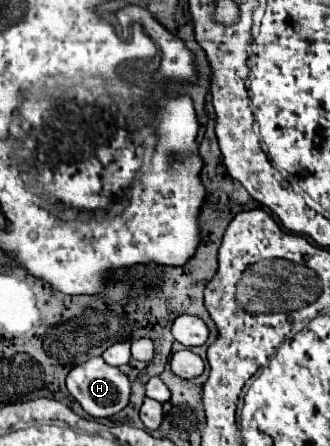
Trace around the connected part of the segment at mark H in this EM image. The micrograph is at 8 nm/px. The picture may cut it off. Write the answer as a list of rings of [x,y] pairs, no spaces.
[[[90,357],[86,363],[72,367],[66,377],[66,387],[70,395],[82,405],[82,409],[92,417],[112,417],[114,413],[122,411],[128,405],[130,397],[128,377],[120,369],[104,363],[102,357]]]

